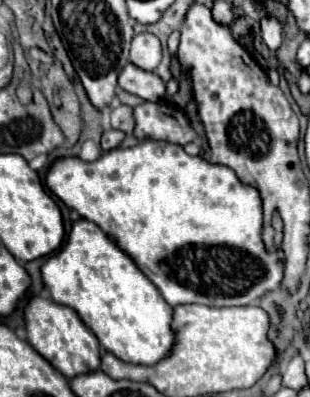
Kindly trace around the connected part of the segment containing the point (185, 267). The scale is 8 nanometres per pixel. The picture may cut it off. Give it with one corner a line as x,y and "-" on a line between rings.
143,141
129,149
113,149
93,163
81,161
79,157
61,157
49,167
45,183
67,207
99,225
99,229
135,261
169,305
249,305
263,293
281,285
283,255
281,251
267,253
263,247
263,213
257,189
243,185
229,167
211,165
201,157
191,157
179,145
167,141

